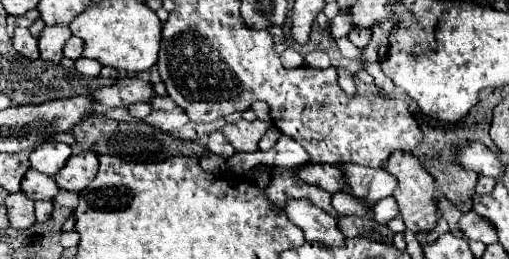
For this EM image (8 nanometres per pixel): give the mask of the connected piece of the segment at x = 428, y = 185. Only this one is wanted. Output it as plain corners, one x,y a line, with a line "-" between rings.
395,151
387,163
383,163
383,169
391,171
391,175
397,177
397,189
393,193
393,197
397,199
399,203
399,209
401,209
401,217
407,225
409,231
433,231
435,225
437,225
437,201
435,201
435,179
431,179
431,175
423,169
421,161
413,155
413,153
403,153
403,151

